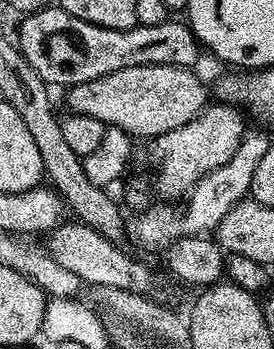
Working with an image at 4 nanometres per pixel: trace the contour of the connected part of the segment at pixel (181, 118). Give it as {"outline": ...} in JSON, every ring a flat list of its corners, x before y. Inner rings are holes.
{"outline":[[134,65,126,69,118,69,114,73,106,73,106,77,94,77,94,81,82,81,82,85,67,88,67,110,74,115,94,117,94,121,103,123,105,127,122,129,133,140,151,141,170,129,178,129,178,125,186,125,186,121,195,119,210,103,210,91,204,88,202,80,196,76,195,70,174,65]]}

